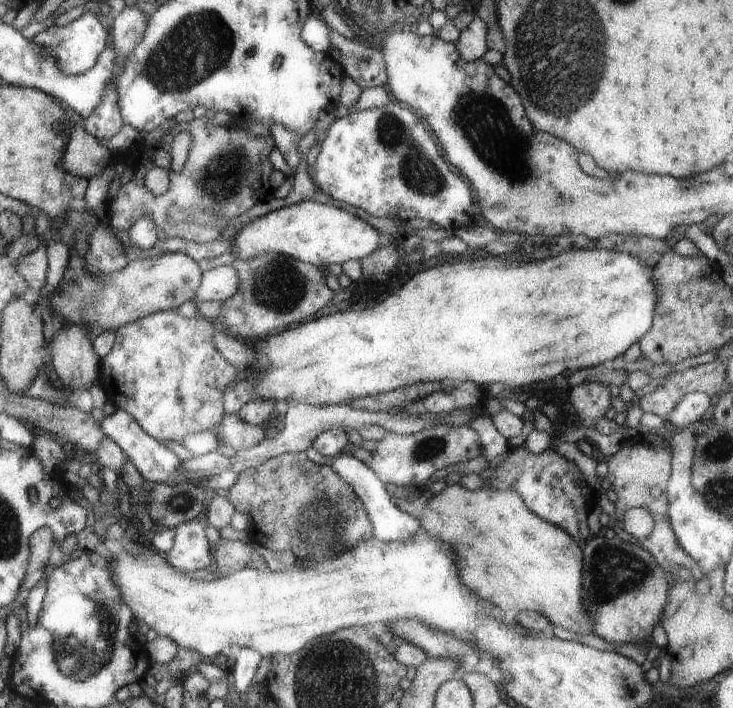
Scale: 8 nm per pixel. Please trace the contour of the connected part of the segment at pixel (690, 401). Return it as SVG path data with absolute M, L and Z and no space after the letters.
M701 391L685 393L669 413L668 420L675 428L686 429L689 424L707 416L712 403L712 398Z

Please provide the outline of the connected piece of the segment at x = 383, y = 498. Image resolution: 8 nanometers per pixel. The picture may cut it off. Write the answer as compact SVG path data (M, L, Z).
M347 451L343 452L339 458L331 460L329 466L335 471L335 474L339 475L352 489L354 493L359 497L362 502L363 508L366 510L372 526L372 536L379 542L389 541L404 541L414 536L414 534L420 529L420 522L418 518L414 518L409 514L402 512L398 509L390 496L383 487L384 483L381 483L379 478L375 476L374 472L371 472L363 461L358 461Z

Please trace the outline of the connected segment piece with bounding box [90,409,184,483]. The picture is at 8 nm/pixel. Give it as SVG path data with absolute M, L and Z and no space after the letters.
M115 409L115 412L109 413L92 410L90 413L102 422L103 430L107 433L107 436L126 452L128 458L138 468L145 480L163 483L180 470L184 461L181 456L174 454L169 448L158 442L158 439L145 432L132 414L120 409Z

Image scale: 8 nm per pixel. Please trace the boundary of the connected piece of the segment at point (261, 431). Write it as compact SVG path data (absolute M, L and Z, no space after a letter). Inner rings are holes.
M279 412L271 414L271 418L263 425L250 425L241 420L237 413L226 414L217 430L221 433L220 442L224 442L238 451L254 447L265 438L269 438L269 435L278 428L279 422Z

